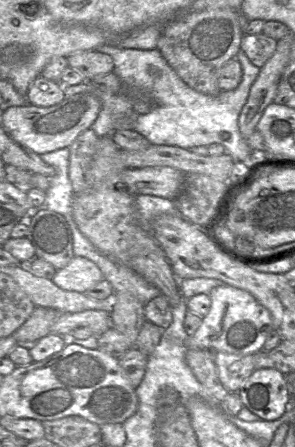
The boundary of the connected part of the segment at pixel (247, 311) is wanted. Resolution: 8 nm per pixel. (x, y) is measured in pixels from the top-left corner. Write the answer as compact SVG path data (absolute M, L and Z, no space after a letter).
M227 285L215 287L208 294L210 310L202 318L200 327L187 337L188 349L218 350L227 353L247 355L263 350L263 345L272 327L270 312L248 291Z

